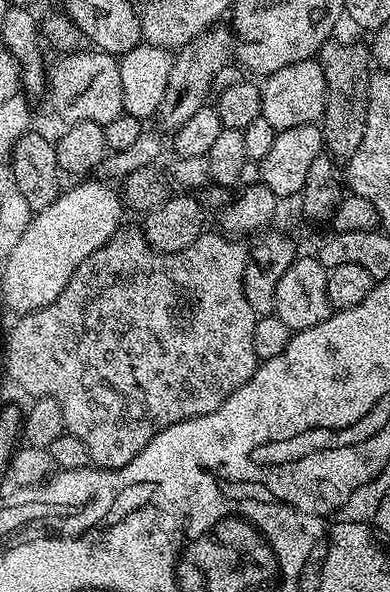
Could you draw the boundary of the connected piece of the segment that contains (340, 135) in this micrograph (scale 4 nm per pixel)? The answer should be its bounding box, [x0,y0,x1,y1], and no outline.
[319,41,371,161]

